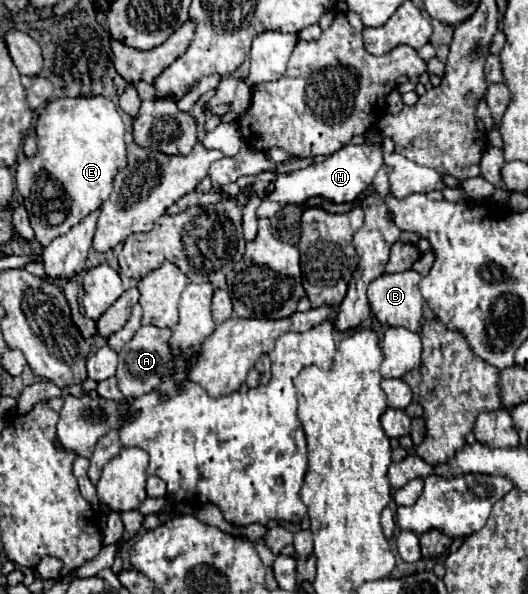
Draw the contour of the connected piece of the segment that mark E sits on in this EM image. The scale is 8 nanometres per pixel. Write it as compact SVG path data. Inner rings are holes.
M66 97L56 99L44 107L36 123L38 153L30 159L24 159L16 169L16 185L24 197L24 205L30 215L36 241L48 245L52 239L68 233L78 225L90 211L98 209L112 193L112 181L120 169L126 167L126 143L124 143L124 123L106 97Z

